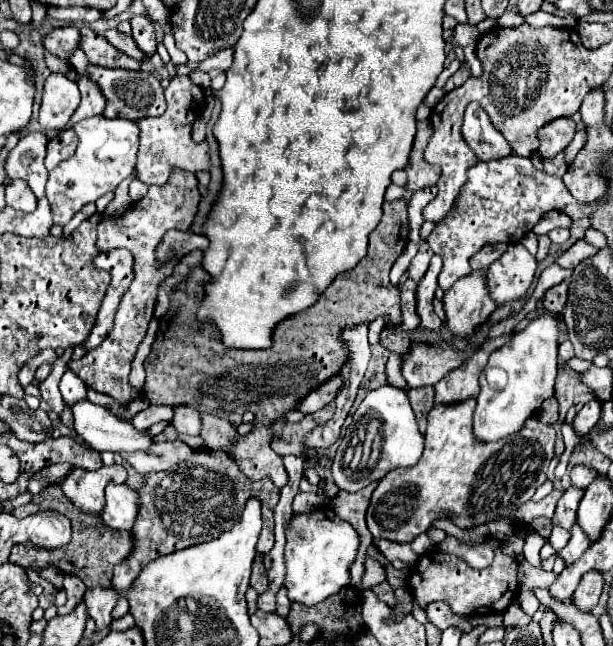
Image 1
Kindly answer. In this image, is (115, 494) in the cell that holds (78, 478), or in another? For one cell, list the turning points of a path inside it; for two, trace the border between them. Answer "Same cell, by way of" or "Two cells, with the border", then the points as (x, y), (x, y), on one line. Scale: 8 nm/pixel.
Two cells, with the border (99, 514), (99, 512), (102, 512), (103, 504), (105, 503), (106, 487), (110, 483), (115, 483), (116, 485), (124, 484)

